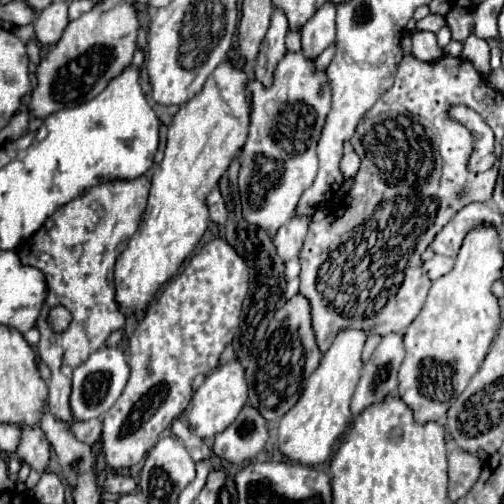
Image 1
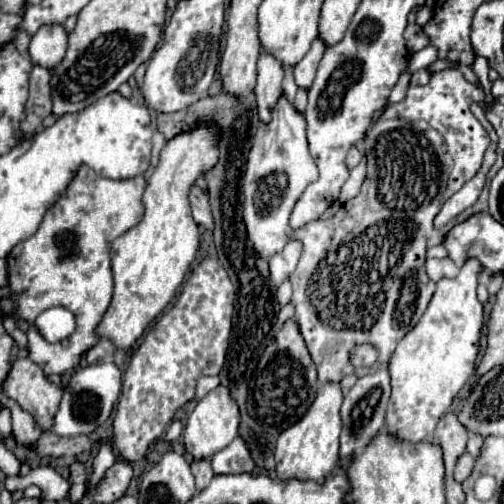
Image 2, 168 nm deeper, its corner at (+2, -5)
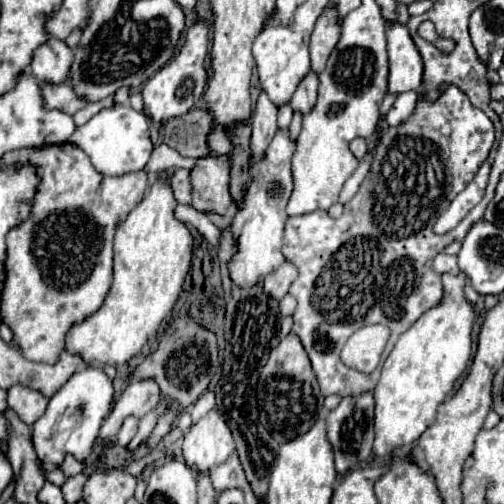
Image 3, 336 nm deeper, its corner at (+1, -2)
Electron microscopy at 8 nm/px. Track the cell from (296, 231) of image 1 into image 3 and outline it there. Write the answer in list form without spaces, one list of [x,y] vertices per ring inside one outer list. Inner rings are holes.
[[[284,262],[278,266],[278,270],[274,270],[272,274],[264,276],[264,290],[266,294],[270,294],[276,300],[282,300],[282,296],[288,292],[290,284],[296,280],[296,266],[292,266],[292,262]]]

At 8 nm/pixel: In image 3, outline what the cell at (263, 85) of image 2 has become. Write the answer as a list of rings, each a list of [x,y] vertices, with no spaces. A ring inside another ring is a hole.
[[[260,92],[258,104],[256,104],[256,112],[254,112],[254,120],[252,120],[252,162],[256,162],[260,156],[264,156],[264,150],[268,148],[268,144],[272,142],[278,124],[276,124],[276,104],[270,102],[270,98]]]

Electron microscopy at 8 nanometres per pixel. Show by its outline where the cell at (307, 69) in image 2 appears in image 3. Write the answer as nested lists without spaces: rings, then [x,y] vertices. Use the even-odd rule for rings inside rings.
[[[310,70],[298,84],[294,96],[292,96],[292,108],[300,110],[302,114],[310,112],[312,106],[316,104],[316,90],[318,90],[318,76],[314,70]]]

